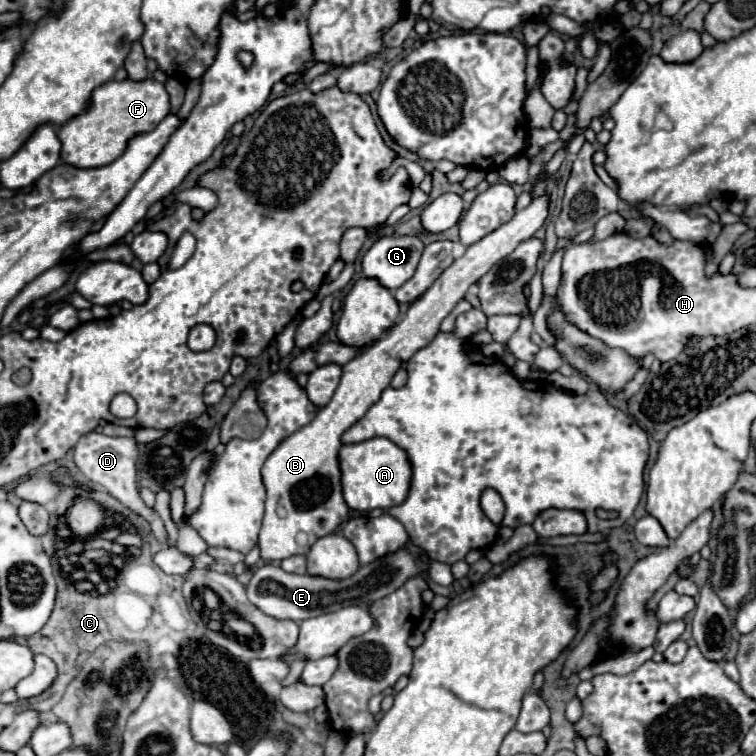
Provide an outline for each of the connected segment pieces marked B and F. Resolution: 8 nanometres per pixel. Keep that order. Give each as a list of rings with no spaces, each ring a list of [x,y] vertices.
[[[547,194],[533,198],[531,204],[525,210],[515,212],[515,216],[507,224],[471,244],[465,254],[457,258],[433,282],[433,286],[409,306],[409,312],[399,318],[395,326],[381,336],[381,340],[367,346],[361,354],[357,354],[343,366],[343,376],[331,402],[317,412],[313,422],[285,438],[279,448],[267,458],[261,470],[267,488],[265,516],[259,532],[261,558],[283,560],[295,554],[307,554],[317,538],[335,532],[347,520],[349,506],[345,504],[341,494],[341,472],[337,464],[341,434],[359,418],[363,418],[365,412],[381,398],[381,392],[389,388],[391,378],[395,376],[399,366],[435,338],[435,334],[439,332],[439,324],[465,296],[469,286],[475,284],[483,274],[487,274],[495,262],[509,256],[523,240],[529,240],[545,224],[549,216],[549,202],[551,198]]]
[[[109,80],[93,90],[91,102],[83,114],[71,118],[59,128],[57,136],[61,140],[61,160],[77,168],[105,166],[113,162],[121,150],[125,150],[125,142],[129,142],[133,134],[153,130],[153,126],[157,126],[157,122],[161,122],[169,110],[169,94],[157,80]]]

